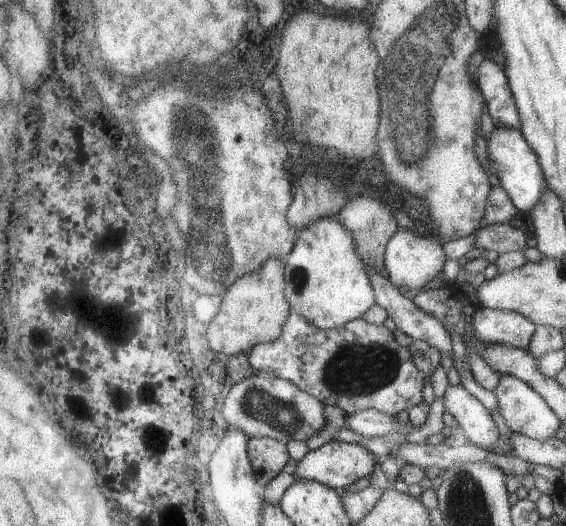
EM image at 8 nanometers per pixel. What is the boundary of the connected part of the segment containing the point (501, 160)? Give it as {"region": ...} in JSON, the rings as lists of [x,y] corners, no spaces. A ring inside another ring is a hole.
{"region":[[[494,127],[487,139],[488,155],[497,171],[501,185],[508,193],[518,213],[531,214],[535,205],[543,199],[543,191],[547,191],[548,181],[546,171],[543,171],[539,154],[525,139],[522,130],[509,127]]]}

